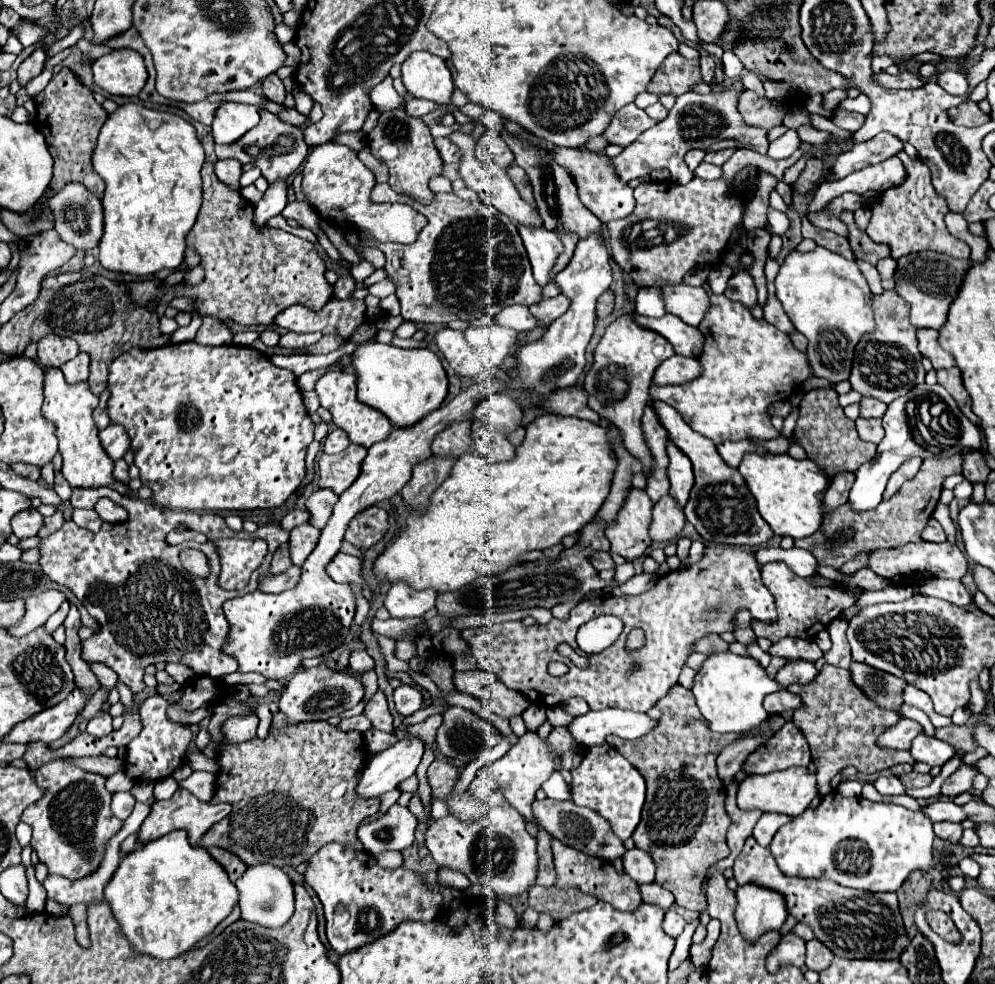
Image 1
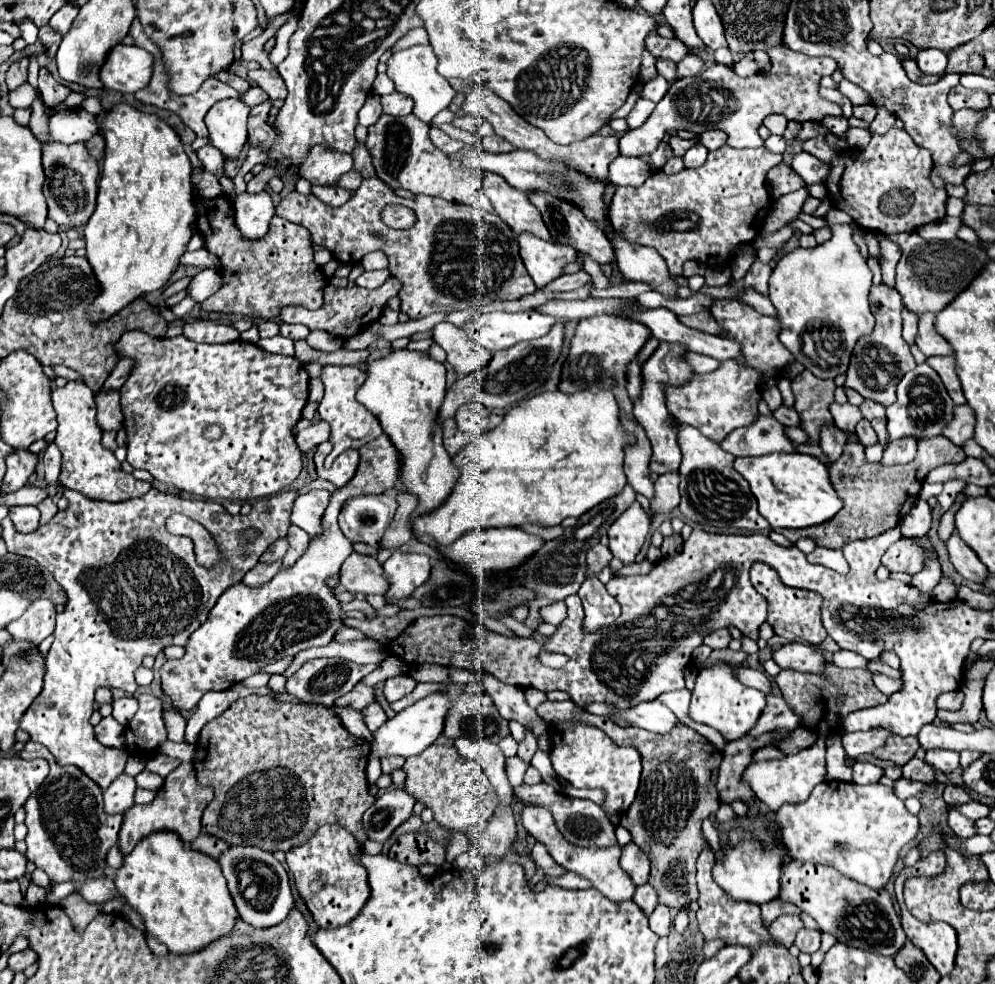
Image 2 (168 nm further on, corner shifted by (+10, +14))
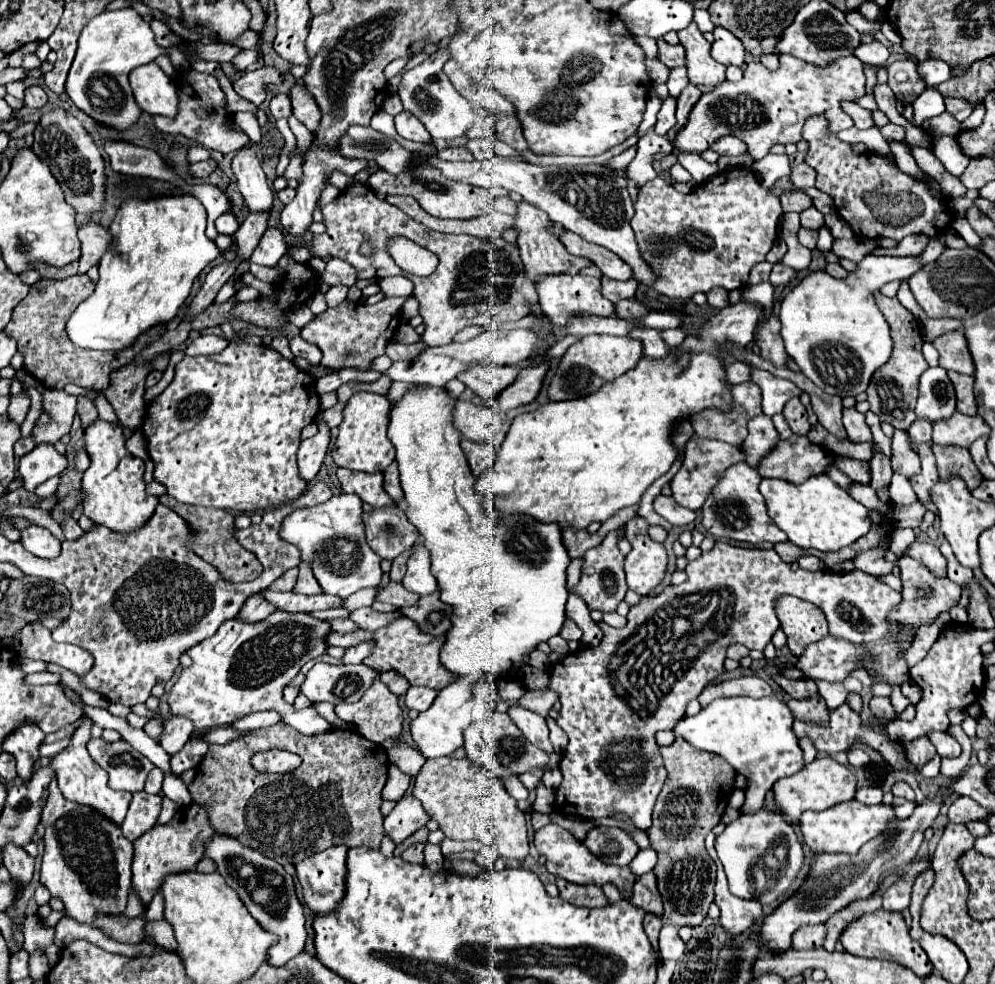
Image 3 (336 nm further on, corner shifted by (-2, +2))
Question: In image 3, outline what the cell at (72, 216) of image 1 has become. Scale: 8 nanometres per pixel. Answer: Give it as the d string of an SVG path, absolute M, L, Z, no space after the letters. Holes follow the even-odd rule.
M56 108L50 112L44 112L38 120L38 126L34 130L34 144L32 150L36 156L48 156L48 168L52 176L58 180L68 204L84 216L92 216L100 210L104 202L104 158L98 152L94 140L84 130L84 126L78 122L78 118L70 116L66 110Z

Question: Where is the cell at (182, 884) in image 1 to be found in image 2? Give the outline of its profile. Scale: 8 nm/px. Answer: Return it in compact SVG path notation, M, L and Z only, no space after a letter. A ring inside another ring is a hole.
M156 832L156 834L144 836L136 844L136 848L124 856L122 866L116 870L114 886L118 894L124 898L124 902L134 912L140 914L144 922L144 930L158 942L166 944L172 954L186 954L186 952L204 948L216 938L228 934L230 928L234 926L234 920L238 918L234 900L226 886L226 878L220 870L220 864L214 858L188 848L172 832Z

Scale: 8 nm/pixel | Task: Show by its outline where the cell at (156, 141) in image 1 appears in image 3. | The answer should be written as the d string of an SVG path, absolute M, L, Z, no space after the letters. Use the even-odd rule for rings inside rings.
M190 196L126 200L110 232L114 242L100 262L96 290L66 324L68 338L80 348L124 350L152 326L170 322L190 296L198 274L218 256L216 244L206 236L206 210Z

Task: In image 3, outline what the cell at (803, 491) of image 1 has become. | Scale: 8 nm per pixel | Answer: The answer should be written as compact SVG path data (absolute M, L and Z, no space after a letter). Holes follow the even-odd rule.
M826 474L812 476L800 486L782 480L762 480L760 494L766 500L768 516L780 530L786 532L790 542L798 548L836 552L856 542L872 528L868 510L848 492L844 492L838 484L834 484Z

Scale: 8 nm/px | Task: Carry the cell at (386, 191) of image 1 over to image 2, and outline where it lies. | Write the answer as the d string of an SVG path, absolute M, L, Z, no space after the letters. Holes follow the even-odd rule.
M366 178L356 194L342 204L340 208L330 208L322 204L316 196L302 196L298 192L290 192L276 206L276 214L308 228L312 234L312 242L330 250L334 258L342 264L358 264L364 254L372 250L382 250L390 262L390 274L402 282L398 292L400 310L410 318L424 318L432 312L454 312L470 306L484 306L496 300L518 300L526 294L536 292L536 284L528 278L524 264L520 262L516 234L506 226L506 222L496 212L484 212L474 206L448 202L442 198L432 198L424 194L416 194L414 198L398 196L390 186L386 186L380 178ZM386 204L404 204L416 212L416 224L408 230L394 230L380 222L380 210Z

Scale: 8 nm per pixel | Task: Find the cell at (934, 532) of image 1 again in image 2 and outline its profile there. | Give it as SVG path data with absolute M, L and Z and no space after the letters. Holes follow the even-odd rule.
M918 500L910 514L900 522L902 536L906 538L926 536L932 528L932 508L926 500Z

